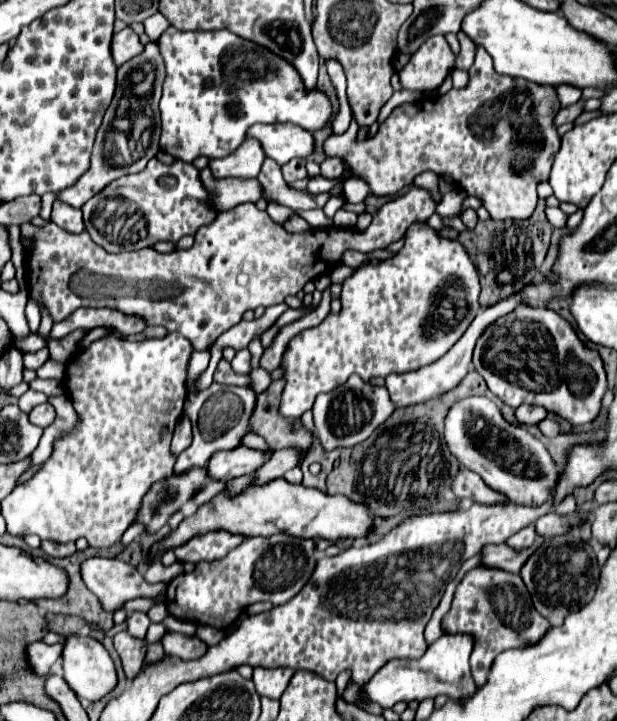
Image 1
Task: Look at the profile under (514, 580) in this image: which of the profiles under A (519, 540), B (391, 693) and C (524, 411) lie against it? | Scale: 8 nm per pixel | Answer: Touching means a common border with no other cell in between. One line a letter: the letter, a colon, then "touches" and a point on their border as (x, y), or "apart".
A: apart
B: touches (470, 654)
C: apart

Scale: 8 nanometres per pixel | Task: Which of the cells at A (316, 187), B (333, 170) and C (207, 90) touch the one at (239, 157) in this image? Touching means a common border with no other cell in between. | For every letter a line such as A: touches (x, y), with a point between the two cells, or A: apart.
A: apart
B: apart
C: touches (231, 153)

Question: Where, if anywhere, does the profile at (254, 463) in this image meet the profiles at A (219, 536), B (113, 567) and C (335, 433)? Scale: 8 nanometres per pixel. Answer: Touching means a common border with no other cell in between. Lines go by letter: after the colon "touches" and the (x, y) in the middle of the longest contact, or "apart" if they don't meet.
A: apart
B: apart
C: apart

